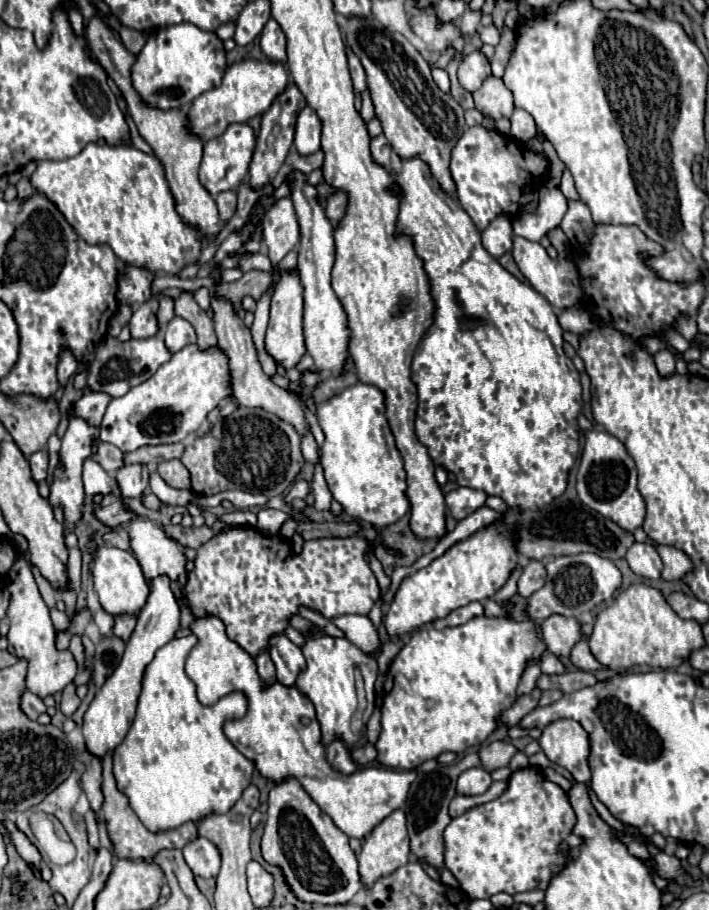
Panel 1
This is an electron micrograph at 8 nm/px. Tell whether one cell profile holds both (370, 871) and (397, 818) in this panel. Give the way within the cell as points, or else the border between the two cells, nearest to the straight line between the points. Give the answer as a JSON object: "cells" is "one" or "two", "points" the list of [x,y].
{"cells":"one","points":[[381,861]]}

